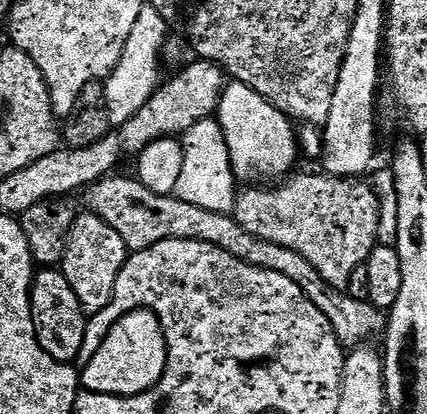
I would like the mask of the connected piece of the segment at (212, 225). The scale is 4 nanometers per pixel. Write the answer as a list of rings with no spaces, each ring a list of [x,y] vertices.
[[[112,175],[103,177],[88,185],[82,194],[86,212],[97,215],[125,239],[125,247],[131,253],[145,251],[162,241],[169,239],[189,239],[209,243],[213,247],[221,247],[221,251],[229,251],[241,263],[249,263],[253,267],[261,267],[269,271],[277,271],[277,275],[285,275],[285,279],[293,279],[301,291],[329,319],[337,339],[341,342],[344,350],[356,349],[358,345],[366,345],[372,339],[384,332],[387,328],[388,314],[379,309],[362,296],[350,297],[350,292],[334,289],[325,279],[321,279],[321,271],[305,259],[297,251],[289,247],[281,247],[281,243],[273,243],[269,239],[257,239],[250,231],[245,231],[241,223],[235,221],[230,213],[218,213],[217,211],[205,211],[202,207],[196,207],[194,203],[185,203],[185,199],[177,199],[173,195],[157,195],[149,191],[134,176],[119,177]]]

